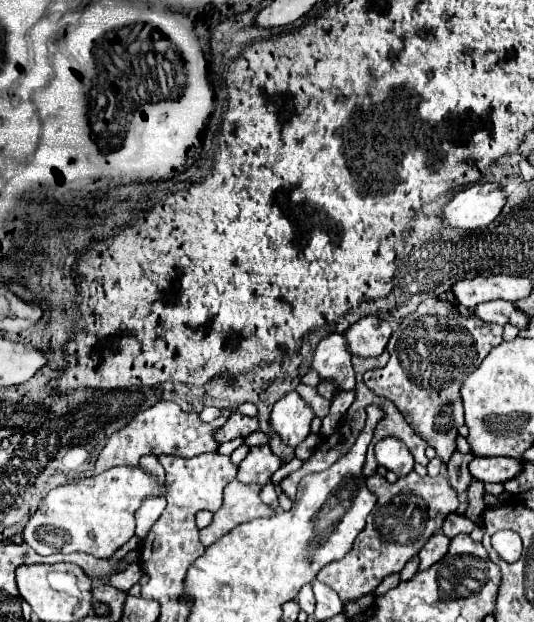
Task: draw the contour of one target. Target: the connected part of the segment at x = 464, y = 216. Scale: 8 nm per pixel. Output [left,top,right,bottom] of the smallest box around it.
[442,183,508,229]

